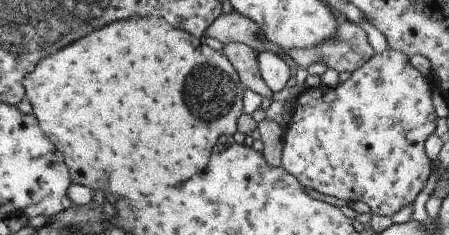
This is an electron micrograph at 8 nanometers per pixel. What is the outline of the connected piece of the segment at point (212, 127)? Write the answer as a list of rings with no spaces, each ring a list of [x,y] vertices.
[[[130,17],[120,21],[112,21],[108,25],[102,25],[94,29],[90,35],[78,37],[71,44],[40,57],[36,65],[32,67],[30,73],[26,73],[21,79],[24,87],[24,97],[30,103],[32,114],[36,118],[38,127],[44,133],[44,137],[58,149],[62,154],[64,163],[68,168],[70,183],[74,185],[84,185],[91,191],[101,191],[107,199],[128,199],[133,207],[140,207],[142,197],[150,197],[155,190],[168,185],[178,185],[186,179],[190,179],[201,173],[209,162],[210,151],[216,145],[220,135],[232,136],[236,132],[236,119],[242,113],[242,92],[243,85],[240,83],[236,70],[230,65],[230,61],[225,55],[210,48],[202,42],[202,39],[196,39],[188,32],[168,25],[160,17]]]

